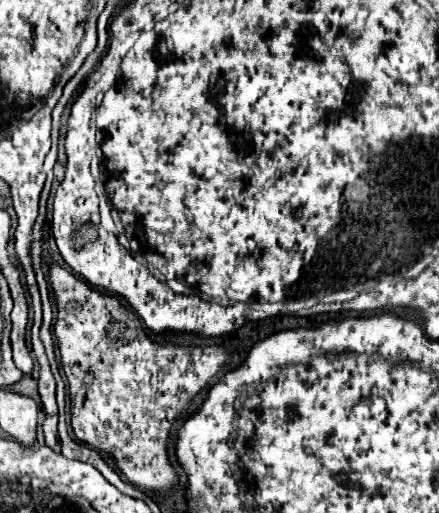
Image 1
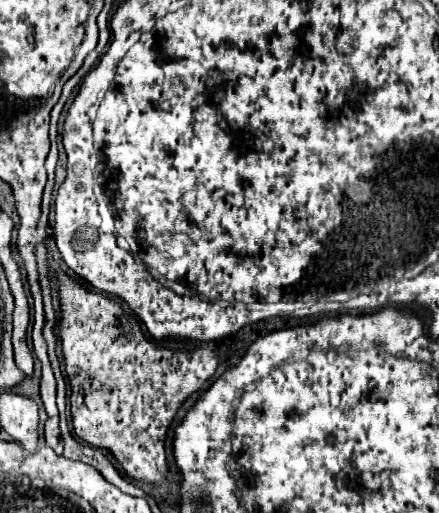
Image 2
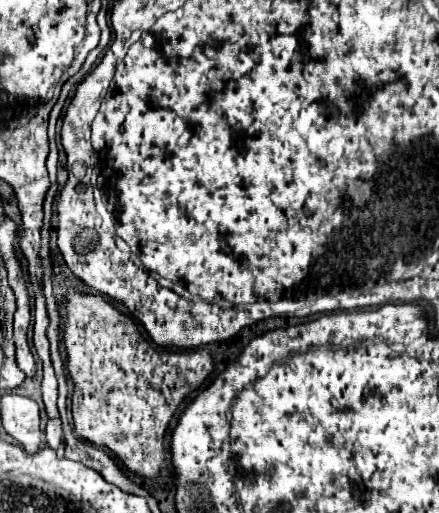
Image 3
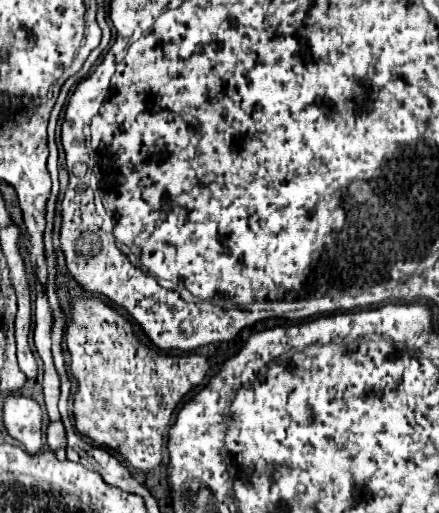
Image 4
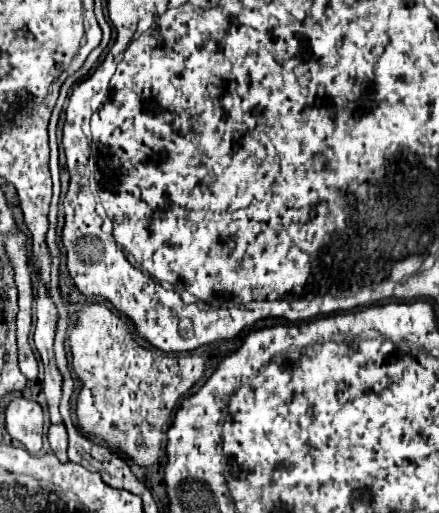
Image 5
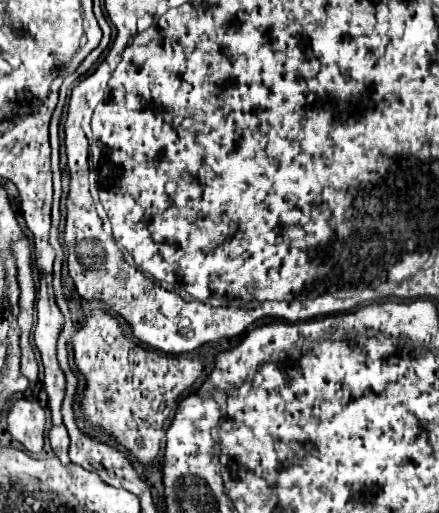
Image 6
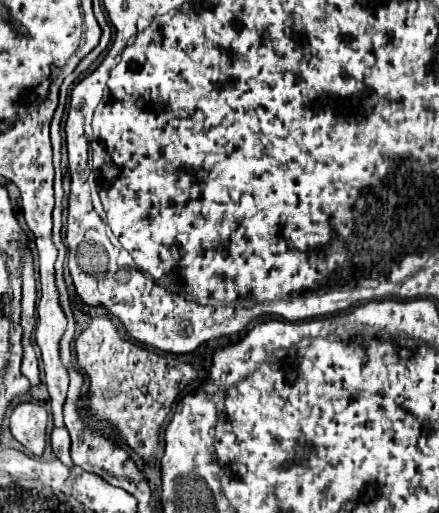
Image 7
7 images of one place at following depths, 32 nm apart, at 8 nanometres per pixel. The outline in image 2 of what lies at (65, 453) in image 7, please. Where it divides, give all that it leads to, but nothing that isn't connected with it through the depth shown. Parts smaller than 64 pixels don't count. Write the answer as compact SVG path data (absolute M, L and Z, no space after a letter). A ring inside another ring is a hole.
M48 418L44 424L44 438L46 444L60 456L62 454L62 440L60 440L60 428L58 428L58 418Z

